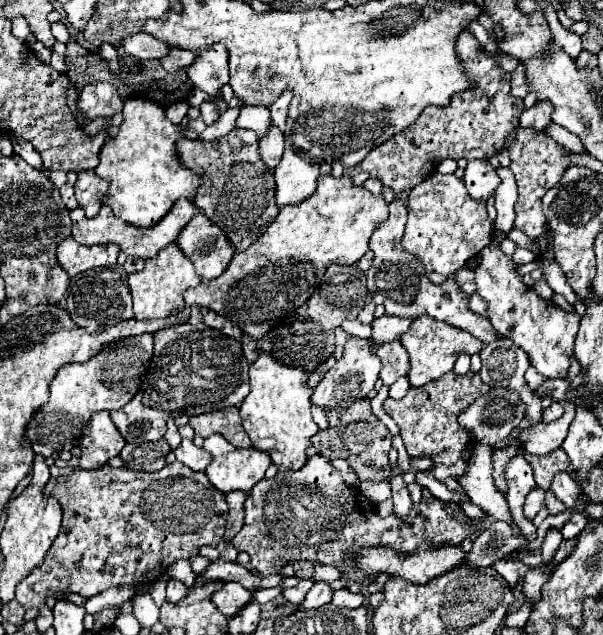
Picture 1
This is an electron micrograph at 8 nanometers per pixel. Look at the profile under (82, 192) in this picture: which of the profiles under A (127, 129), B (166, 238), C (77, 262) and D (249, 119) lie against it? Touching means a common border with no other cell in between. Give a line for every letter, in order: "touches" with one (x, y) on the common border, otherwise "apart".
A: touches (106, 181)
B: touches (88, 216)
C: apart
D: apart

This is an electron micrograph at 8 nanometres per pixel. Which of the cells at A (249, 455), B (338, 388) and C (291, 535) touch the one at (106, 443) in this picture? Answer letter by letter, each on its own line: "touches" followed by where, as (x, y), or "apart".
A: apart
B: apart
C: apart

